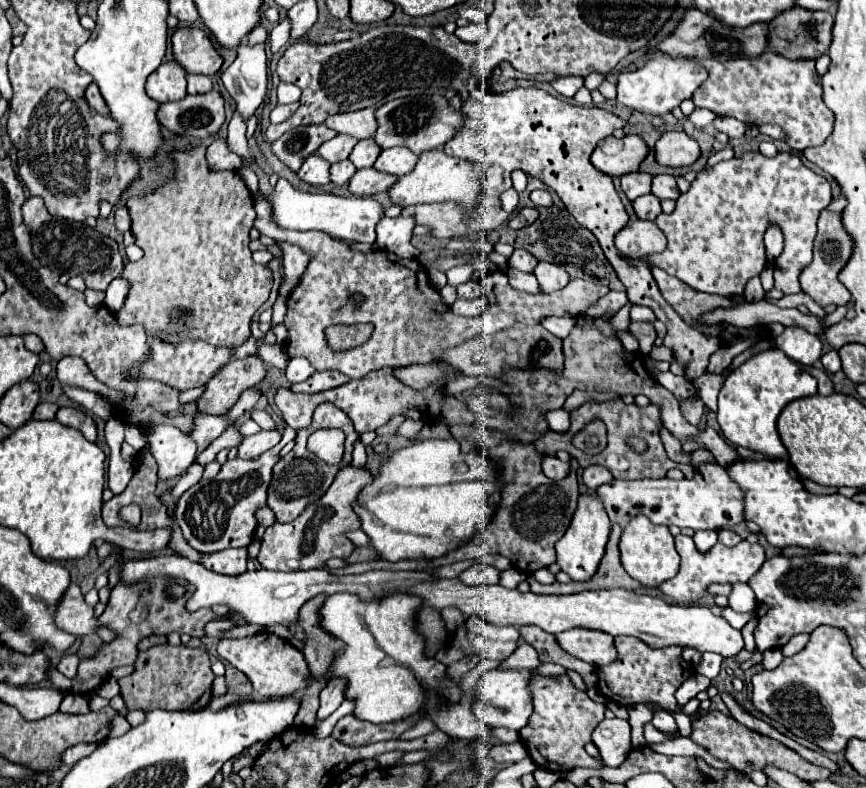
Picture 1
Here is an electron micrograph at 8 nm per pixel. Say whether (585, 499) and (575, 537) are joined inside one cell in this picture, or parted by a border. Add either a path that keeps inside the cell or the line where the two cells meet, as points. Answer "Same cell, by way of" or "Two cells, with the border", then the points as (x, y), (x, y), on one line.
Same cell, by way of (584, 519)

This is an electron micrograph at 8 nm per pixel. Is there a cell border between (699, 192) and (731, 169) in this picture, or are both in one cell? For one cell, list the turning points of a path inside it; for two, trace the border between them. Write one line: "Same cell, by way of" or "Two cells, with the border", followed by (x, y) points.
Same cell, by way of (713, 182)

